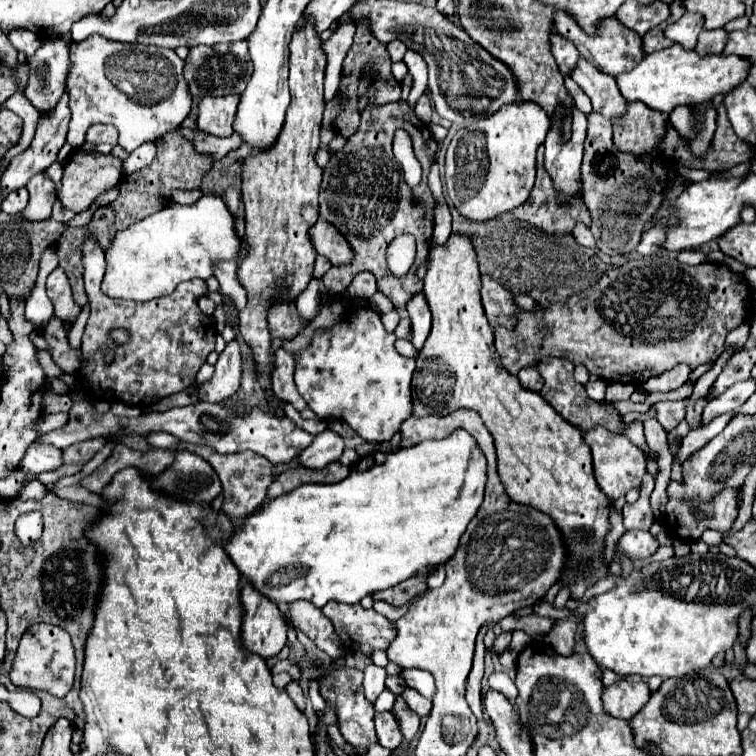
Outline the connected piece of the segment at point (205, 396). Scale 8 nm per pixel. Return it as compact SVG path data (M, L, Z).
M233 340L231 344L227 344L225 352L219 354L215 374L211 376L211 380L199 386L199 400L219 404L239 390L239 382L241 382L241 354L239 344Z

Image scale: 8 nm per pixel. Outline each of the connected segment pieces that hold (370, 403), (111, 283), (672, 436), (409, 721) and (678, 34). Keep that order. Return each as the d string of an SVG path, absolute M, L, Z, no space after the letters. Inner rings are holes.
M363 302L363 304L357 304L355 308L353 308L353 312L349 312L349 308L347 308L347 314L345 314L345 318L341 318L335 326L331 326L331 328L325 328L325 330L315 330L315 334L313 334L313 338L311 338L311 344L305 348L305 350L299 350L299 352L295 352L295 386L297 386L297 390L299 390L299 394L305 398L305 402L307 402L307 406L315 412L315 416L319 416L319 418L323 418L323 420L343 420L343 422L347 422L365 442L385 442L385 440L391 440L393 438L393 434L397 434L399 432L399 426L411 416L411 376L413 376L413 370L415 370L415 360L413 358L403 358L397 350L395 350L395 334L389 334L385 328L383 328L383 324L381 324L381 314L373 308L373 306L369 306L367 302Z
M205 194L193 206L171 204L117 232L105 248L107 268L101 290L111 298L147 302L171 294L177 284L191 278L207 280L213 260L237 260L239 254L233 214L219 196Z
M679 424L676 428L668 432L668 444L673 455L679 450L682 439L688 432L689 428L687 428L687 424Z
M401 694L395 696L395 704L393 704L393 708L391 708L391 714L393 714L393 716L397 718L397 722L399 722L403 740L405 740L405 742L413 740L413 736L415 736L417 730L419 730L419 716L407 706L407 702L401 698Z
M685 12L675 24L669 24L665 28L665 38L683 46L685 50L693 50L701 30L703 30L703 16Z

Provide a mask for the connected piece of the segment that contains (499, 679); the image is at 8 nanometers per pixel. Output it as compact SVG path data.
M495 672L491 678L489 678L489 686L493 688L493 690L497 690L497 692L501 692L507 700L515 700L517 698L517 686L515 686L515 682L507 676L507 674L503 674L503 672Z

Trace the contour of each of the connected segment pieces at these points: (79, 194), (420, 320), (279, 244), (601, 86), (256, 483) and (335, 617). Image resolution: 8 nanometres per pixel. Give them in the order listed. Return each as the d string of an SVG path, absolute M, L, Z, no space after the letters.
M73 150L73 154L65 162L65 172L63 172L63 186L61 192L57 194L59 202L63 202L65 208L73 212L83 212L91 206L91 202L103 194L107 188L115 186L121 178L121 160L111 156L111 154L79 154Z
M415 294L415 298L411 298L407 302L407 312L411 318L411 332L413 332L411 342L417 350L421 350L429 336L429 330L431 330L431 312L429 312L425 296Z
M311 22L305 30L295 32L291 40L291 58L289 58L289 90L291 90L291 104L287 108L287 118L283 132L277 138L277 144L271 146L271 150L255 152L245 160L243 168L243 204L245 204L245 254L239 264L239 282L247 292L247 306L239 312L239 332L243 340L251 346L257 370L259 370L259 384L265 388L267 398L273 400L273 408L283 414L279 408L279 402L275 394L271 394L271 382L267 382L267 370L271 370L271 360L275 358L271 354L271 336L267 334L267 300L271 300L275 278L287 278L291 286L291 296L299 296L307 284L313 278L313 262L315 262L315 248L311 246L307 238L307 230L317 222L319 218L319 186L321 186L321 174L323 170L315 164L315 152L319 148L319 130L323 120L323 76L325 76L325 58L321 50L321 38L311 30Z
M579 60L571 78L591 98L593 112L609 120L615 120L627 112L627 102L623 102L623 96L619 94L613 78L603 74L601 70L595 70L595 66L591 66L587 60Z
M181 442L175 450L177 452L179 450L195 452L195 454L199 454L201 458L205 458L213 466L213 470L217 472L217 476L219 476L222 484L223 506L221 506L221 512L227 514L229 520L235 522L235 524L239 522L239 518L249 516L253 510L257 510L263 504L265 494L267 494L271 482L277 476L277 472L273 470L273 464L267 462L265 458L259 458L259 454L247 452L247 454L227 454L227 456L223 456L223 454L215 454L215 450L211 450L207 446L187 444L187 442Z
M329 602L321 610L335 626L343 646L371 656L373 650L385 650L391 634L395 634L393 622L377 614L373 608L365 610L361 604L339 604Z

